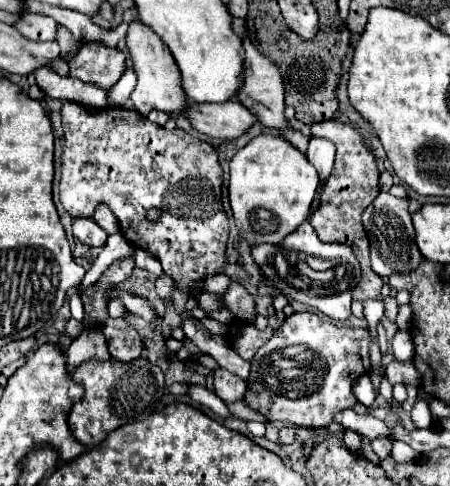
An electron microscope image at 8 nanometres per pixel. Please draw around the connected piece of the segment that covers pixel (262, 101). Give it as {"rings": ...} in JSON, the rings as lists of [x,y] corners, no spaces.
{"rings":[[[246,38],[244,40],[244,52],[246,52],[246,80],[244,80],[244,86],[238,90],[238,98],[240,102],[250,108],[250,112],[254,112],[258,116],[258,122],[262,122],[264,126],[270,126],[270,128],[278,128],[282,130],[282,136],[294,144],[300,152],[306,152],[308,148],[308,138],[302,136],[302,132],[296,132],[296,130],[290,130],[288,132],[288,126],[286,126],[286,120],[284,120],[284,84],[282,84],[282,74],[278,72],[278,66],[272,64],[266,56],[262,56],[258,52],[258,48]]]}

